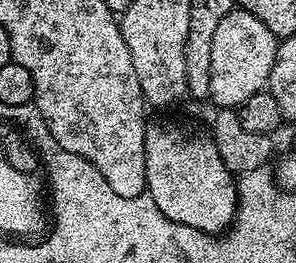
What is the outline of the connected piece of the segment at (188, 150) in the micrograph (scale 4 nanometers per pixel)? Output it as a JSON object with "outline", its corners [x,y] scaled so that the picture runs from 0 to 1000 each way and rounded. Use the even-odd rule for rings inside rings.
{"outline":[[[497,468],[486,510],[493,730],[527,768],[541,814],[581,844],[649,859],[679,882],[750,890],[791,848],[791,817],[804,806],[804,707],[794,658],[777,654],[743,605],[743,570],[730,570],[723,521],[682,502],[652,502],[615,471]]]}

